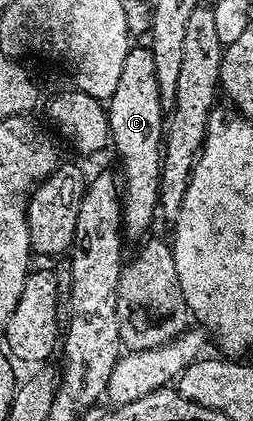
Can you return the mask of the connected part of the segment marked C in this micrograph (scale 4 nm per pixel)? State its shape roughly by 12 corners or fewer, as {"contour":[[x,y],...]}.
{"contour":[[129,47],[107,100],[122,232],[149,235],[166,119],[151,47]]}

